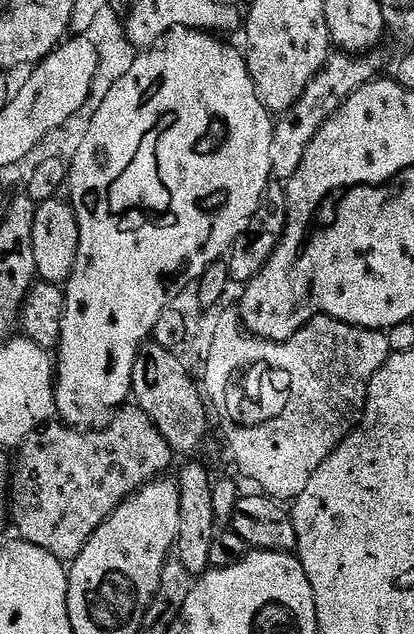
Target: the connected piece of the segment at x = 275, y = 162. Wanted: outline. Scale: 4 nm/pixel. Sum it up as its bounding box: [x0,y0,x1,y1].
[271,51,382,183]

